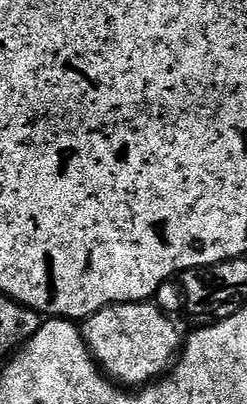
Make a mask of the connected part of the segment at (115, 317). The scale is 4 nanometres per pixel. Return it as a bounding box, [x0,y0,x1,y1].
[81,300,181,388]

